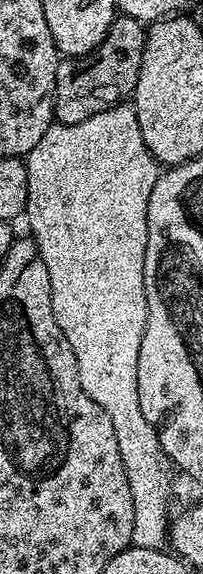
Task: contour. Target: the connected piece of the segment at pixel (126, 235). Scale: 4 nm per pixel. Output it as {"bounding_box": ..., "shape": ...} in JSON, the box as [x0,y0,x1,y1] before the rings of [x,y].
{"bounding_box":[26,104,174,550],"shape":[[[121,104],[110,108],[106,112],[98,112],[98,116],[90,116],[90,120],[82,120],[77,126],[61,126],[53,124],[34,144],[34,148],[26,155],[28,163],[28,209],[26,219],[30,229],[30,237],[36,242],[38,252],[42,256],[42,264],[46,264],[46,272],[50,272],[50,292],[52,293],[52,307],[54,320],[58,320],[58,328],[66,336],[70,348],[74,352],[74,360],[78,360],[78,376],[82,380],[82,388],[106,416],[110,416],[110,424],[114,424],[114,436],[118,436],[118,452],[122,452],[122,464],[126,468],[126,480],[130,484],[130,496],[134,500],[134,532],[132,545],[138,548],[159,550],[168,542],[168,497],[172,494],[172,474],[174,467],[164,455],[162,444],[158,440],[156,430],[142,416],[142,408],[138,404],[138,348],[142,344],[142,332],[146,328],[146,288],[144,287],[144,257],[146,256],[146,208],[150,204],[150,192],[154,192],[154,184],[162,173],[161,163],[146,148],[146,140],[142,140],[142,128],[138,124],[136,107],[132,104]]]}

